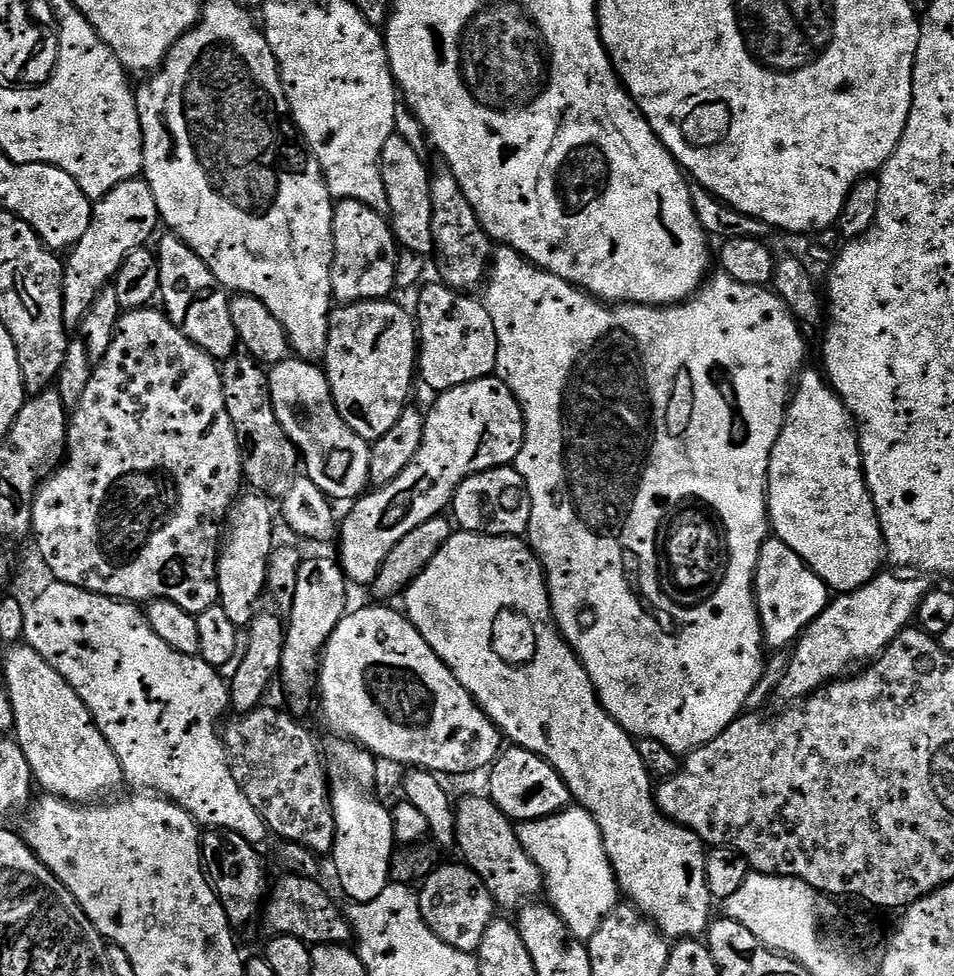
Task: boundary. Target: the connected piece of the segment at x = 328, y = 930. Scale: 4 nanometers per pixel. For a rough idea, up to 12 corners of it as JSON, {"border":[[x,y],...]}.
{"border":[[281,875],[262,908],[269,933],[349,943],[347,915],[311,876]]}

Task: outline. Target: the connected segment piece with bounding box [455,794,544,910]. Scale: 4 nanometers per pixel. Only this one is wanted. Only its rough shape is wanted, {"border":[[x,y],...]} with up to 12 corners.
{"border":[[487,795],[455,805],[456,843],[501,909],[544,876]]}

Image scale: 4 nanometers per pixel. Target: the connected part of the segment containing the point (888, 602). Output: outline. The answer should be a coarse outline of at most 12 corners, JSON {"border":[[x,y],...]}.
{"border":[[877,573],[805,628],[777,688],[798,702],[876,659],[931,577]]}

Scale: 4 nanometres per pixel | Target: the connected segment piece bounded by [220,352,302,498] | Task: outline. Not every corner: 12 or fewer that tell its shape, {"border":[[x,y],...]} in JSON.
{"border":[[238,352],[222,398],[249,489],[282,498],[302,460],[282,430],[265,365]]}

